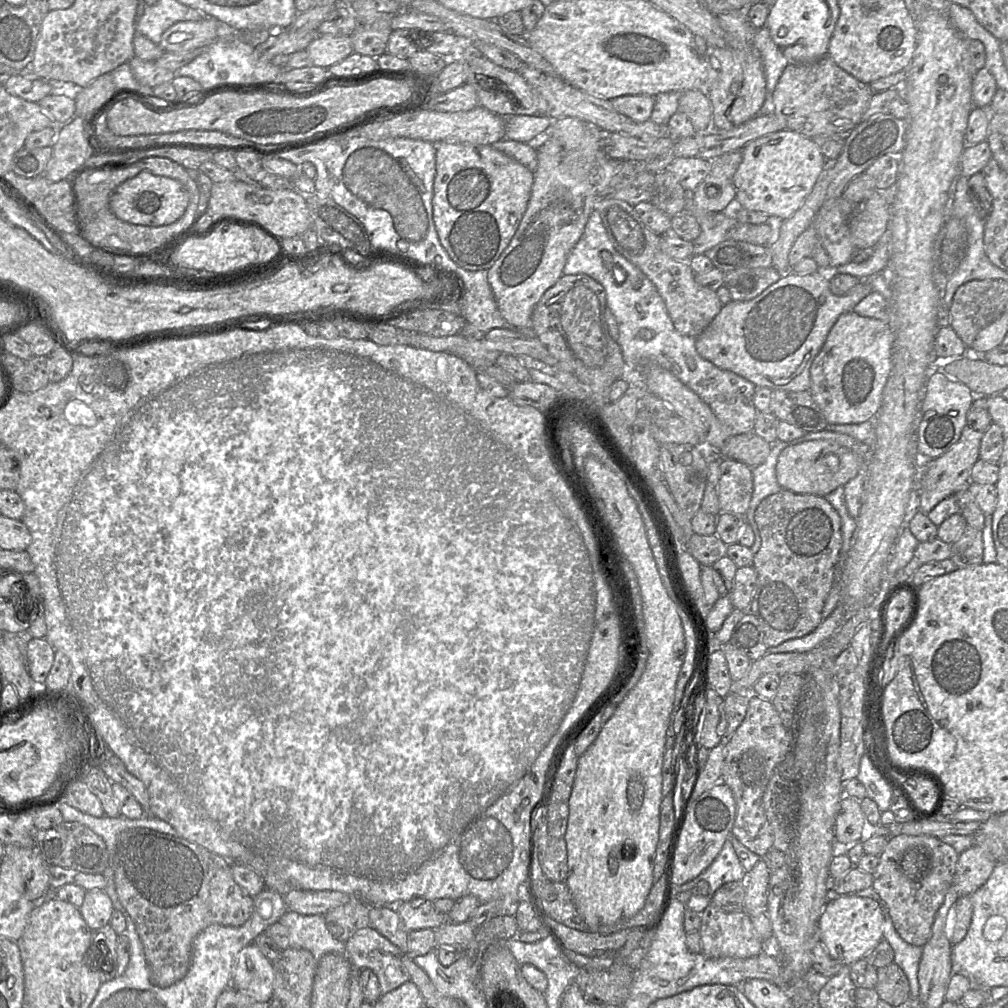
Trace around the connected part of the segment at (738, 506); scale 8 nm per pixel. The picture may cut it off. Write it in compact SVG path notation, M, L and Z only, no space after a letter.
M721 458L719 471L720 511L745 515L753 493L752 468L734 459Z

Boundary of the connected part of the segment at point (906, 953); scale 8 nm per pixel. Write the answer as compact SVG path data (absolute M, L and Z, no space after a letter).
M873 887L858 891L854 894L845 895L867 897L878 903L884 918L883 939L889 943L894 951L893 962L903 970L908 979L910 986L910 1000L917 1000L919 998L918 969L922 957L923 947L911 945L900 937L894 927L886 903L881 899Z

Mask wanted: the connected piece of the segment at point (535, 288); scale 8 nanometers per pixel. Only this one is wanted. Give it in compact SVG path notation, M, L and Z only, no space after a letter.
M563 117L553 120L551 126L538 141L528 143L537 151L537 168L526 211L509 245L487 270L488 282L502 316L512 326L529 326L534 307L544 294L563 275L568 255L583 235L585 225L595 210L598 194L590 182L590 173L598 158L607 156L599 145L598 127L580 119Z

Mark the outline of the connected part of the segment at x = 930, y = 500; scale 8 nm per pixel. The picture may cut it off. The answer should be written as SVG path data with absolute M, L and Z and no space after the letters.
M976 396L966 415L966 424L958 441L943 455L930 460L918 477L919 512L927 514L942 500L967 490L970 472L979 459L981 439L992 423L986 396Z

